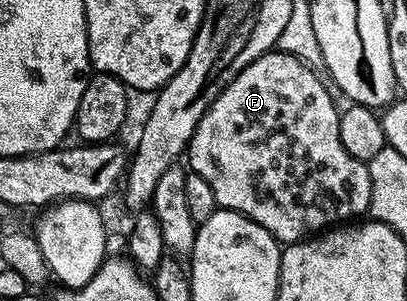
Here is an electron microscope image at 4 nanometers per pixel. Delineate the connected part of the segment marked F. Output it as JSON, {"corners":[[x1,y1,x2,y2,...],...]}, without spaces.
{"corners":[[278,48,269,50,257,60,250,62,224,86,227,87,216,98,214,95,210,99,207,111,201,116,201,120,191,137,191,142,185,151,185,162,190,173,201,176,201,180,205,180,205,184,209,184,209,188,213,188,216,207,224,210,236,210,237,213,252,218,257,224,261,224,261,228,268,230,275,237,275,241,280,244,301,242,304,238,314,236,328,228,350,223,370,211,373,187,371,187,371,174,367,171,370,170,368,163,357,160,353,156,349,156,349,152,345,152,345,144,341,144,341,132,339,131,340,115,334,107,333,100,325,90,322,77,306,62]]}

